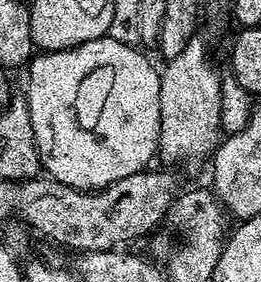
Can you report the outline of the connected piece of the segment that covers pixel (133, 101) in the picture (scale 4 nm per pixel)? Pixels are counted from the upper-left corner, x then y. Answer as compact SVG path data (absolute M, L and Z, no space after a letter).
M109 38L84 42L75 48L65 48L59 52L42 52L35 55L28 65L30 71L30 89L24 92L30 113L32 114L32 130L36 130L36 146L42 159L45 175L51 180L59 180L73 188L97 190L107 188L112 182L120 182L120 178L128 178L128 174L136 174L147 167L150 159L155 159L160 138L160 72L144 53L133 44L116 42Z

